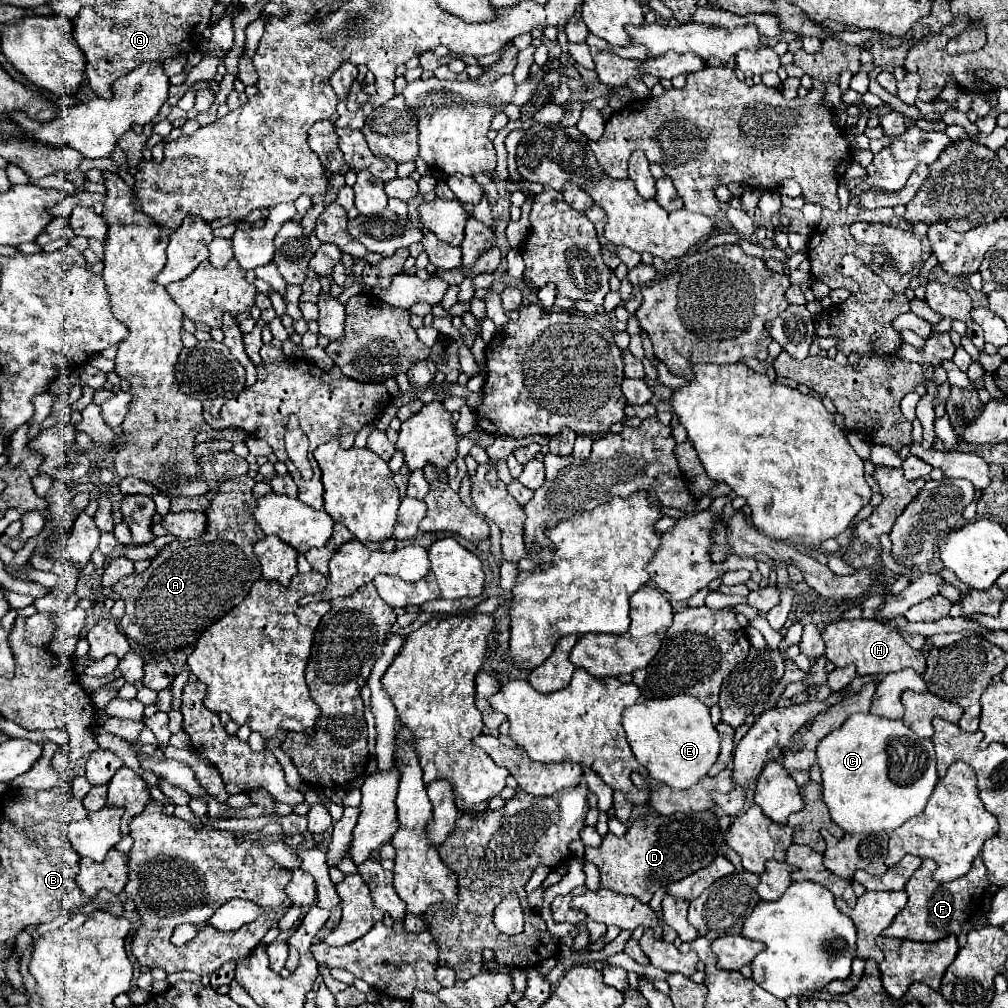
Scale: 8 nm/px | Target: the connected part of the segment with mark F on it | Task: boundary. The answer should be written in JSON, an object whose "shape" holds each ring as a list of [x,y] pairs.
{"shape":[[[977,856],[973,860],[971,870],[953,882],[935,882],[931,878],[933,870],[935,870],[935,862],[923,860],[923,864],[917,868],[917,872],[909,878],[909,882],[905,884],[909,902],[901,910],[901,914],[897,914],[893,924],[887,930],[883,930],[885,936],[917,940],[917,942],[937,942],[941,938],[947,938],[949,934],[955,934],[955,936],[961,934],[963,924],[969,922],[971,914],[979,908],[985,888],[991,886],[991,882],[987,878],[987,868],[985,868],[981,856]]]}

